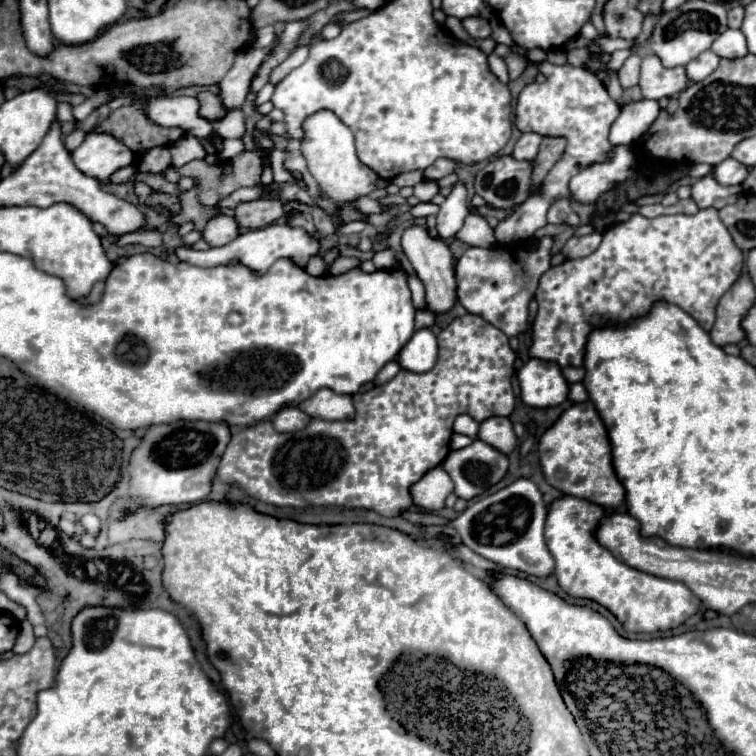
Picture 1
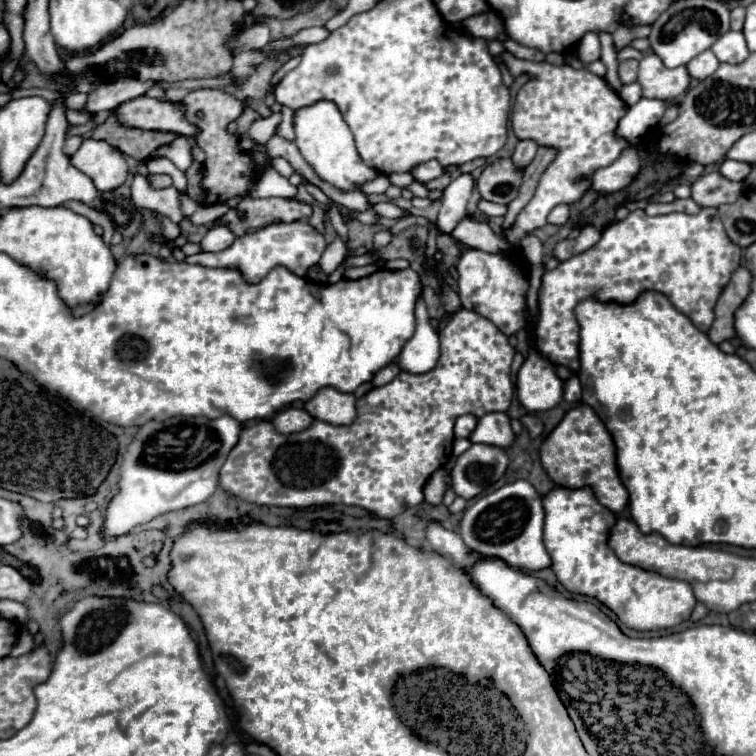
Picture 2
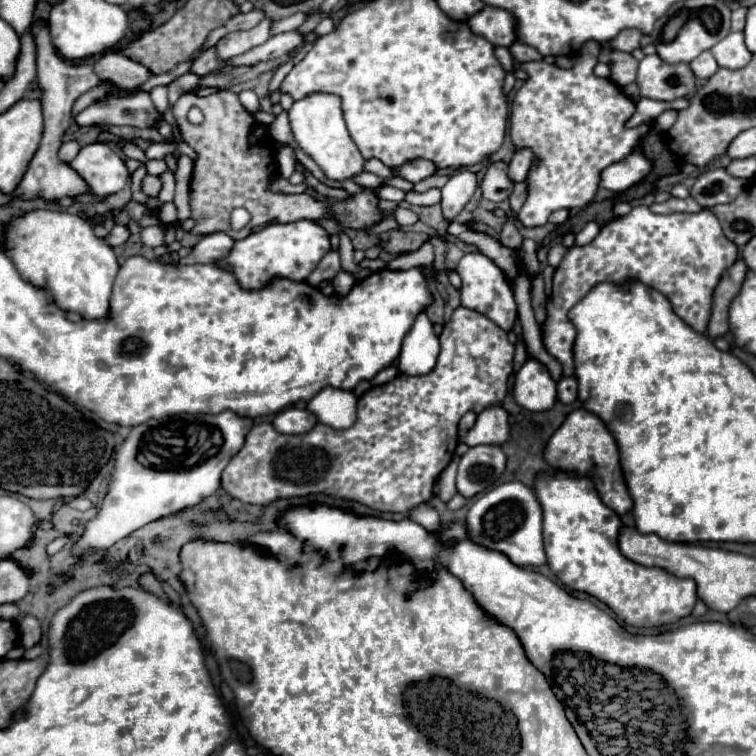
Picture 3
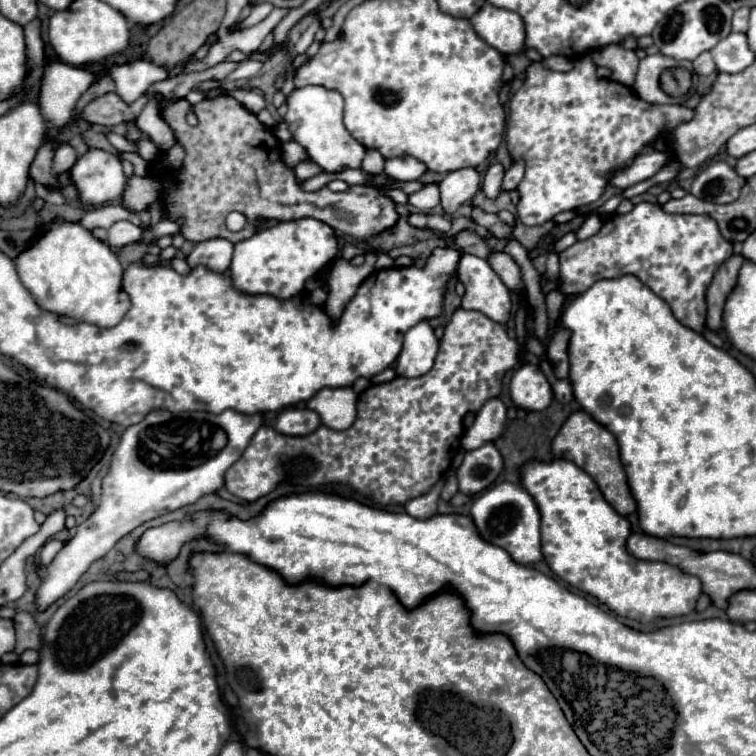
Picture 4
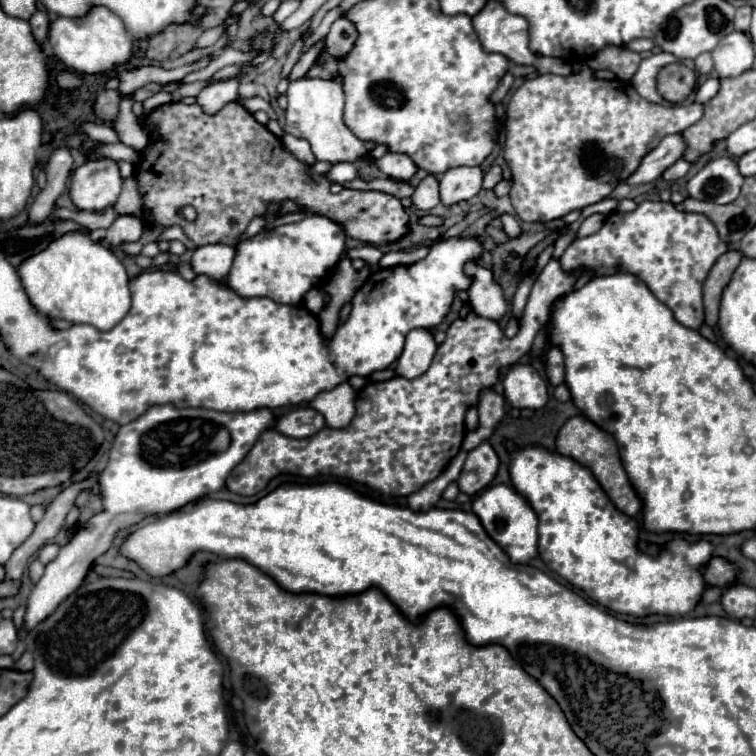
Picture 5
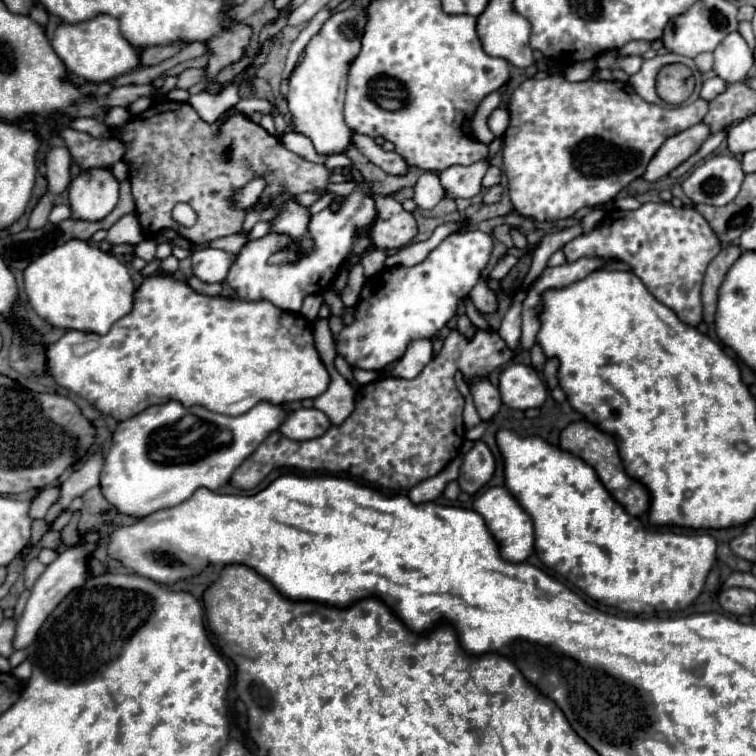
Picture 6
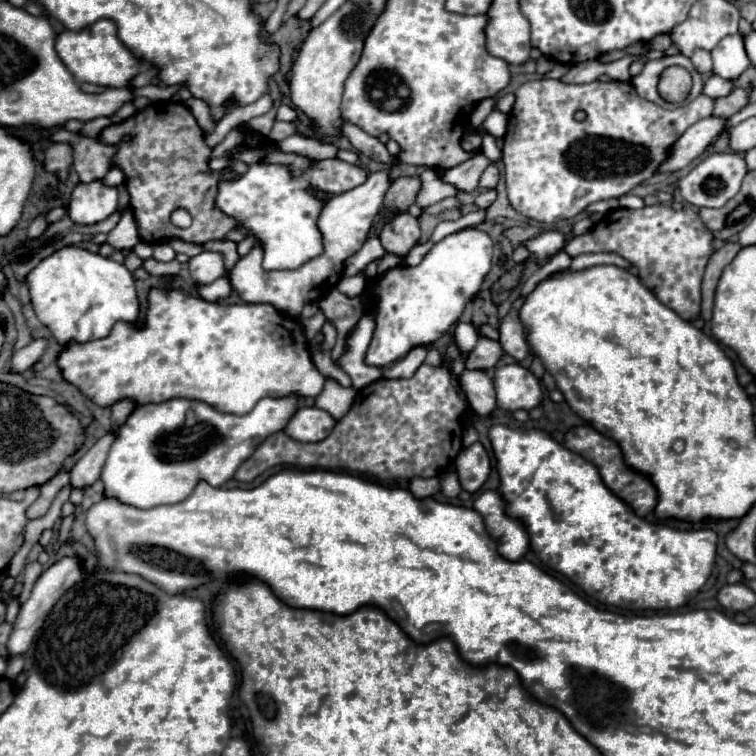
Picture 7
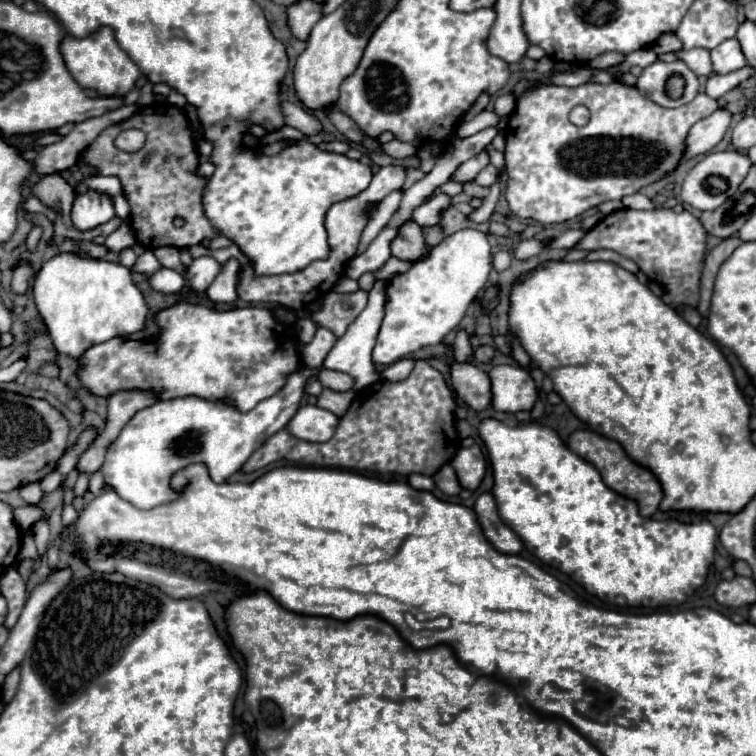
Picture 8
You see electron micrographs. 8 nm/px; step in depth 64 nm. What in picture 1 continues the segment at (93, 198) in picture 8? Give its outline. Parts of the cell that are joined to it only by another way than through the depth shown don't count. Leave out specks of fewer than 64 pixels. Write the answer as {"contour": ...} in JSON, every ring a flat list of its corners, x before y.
{"contour":[[90,132,86,140,72,152,72,160,78,170,106,186,116,170,132,164,134,156,128,152,128,148,124,148,124,144,116,144,112,136]]}

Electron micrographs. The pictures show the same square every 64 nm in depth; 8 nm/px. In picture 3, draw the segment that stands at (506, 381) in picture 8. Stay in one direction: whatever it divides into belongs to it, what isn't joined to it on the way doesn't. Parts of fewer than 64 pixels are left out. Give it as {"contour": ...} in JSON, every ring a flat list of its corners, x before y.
{"contour":[[530,358,516,372,512,394,518,406,532,412,542,412,554,406,556,384,550,378,544,364,540,364,536,358]]}

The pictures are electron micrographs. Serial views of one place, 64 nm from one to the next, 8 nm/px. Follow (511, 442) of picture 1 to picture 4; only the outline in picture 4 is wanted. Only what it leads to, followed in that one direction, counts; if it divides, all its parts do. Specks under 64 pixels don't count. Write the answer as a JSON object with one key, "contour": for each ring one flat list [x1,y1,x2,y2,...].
{"contour":[[490,398,486,404,478,410,474,424,464,432,462,436,462,448,464,450,476,450,486,442,494,442,506,422,506,406,500,398]]}

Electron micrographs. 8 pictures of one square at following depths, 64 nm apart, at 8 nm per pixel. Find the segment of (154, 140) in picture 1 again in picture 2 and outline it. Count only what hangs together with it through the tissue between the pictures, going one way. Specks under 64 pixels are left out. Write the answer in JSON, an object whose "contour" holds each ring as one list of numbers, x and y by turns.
{"contour":[[110,116,102,126,94,130,92,138,106,140,108,144,116,146,120,152,136,160,146,160,154,148,172,142,176,134,162,134,162,132,152,132,152,130,144,132,140,128,124,128,122,124,116,124,114,116]]}

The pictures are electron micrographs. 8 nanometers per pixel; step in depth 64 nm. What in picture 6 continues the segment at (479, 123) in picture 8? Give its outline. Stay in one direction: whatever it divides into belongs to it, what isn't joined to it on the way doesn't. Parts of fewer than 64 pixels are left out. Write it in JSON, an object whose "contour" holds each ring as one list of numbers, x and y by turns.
{"contour":[[503,108,495,109,489,116,487,125,495,137,502,137,509,126,508,111]]}

